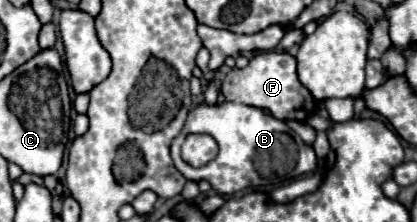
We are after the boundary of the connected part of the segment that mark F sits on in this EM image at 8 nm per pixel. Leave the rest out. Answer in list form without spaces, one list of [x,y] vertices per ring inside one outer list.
[[[264,51],[254,55],[244,69],[234,69],[228,75],[228,79],[222,83],[222,93],[228,101],[268,109],[276,119],[282,119],[282,121],[288,121],[288,119],[306,121],[310,115],[316,113],[316,99],[298,81],[296,59],[288,53]]]

